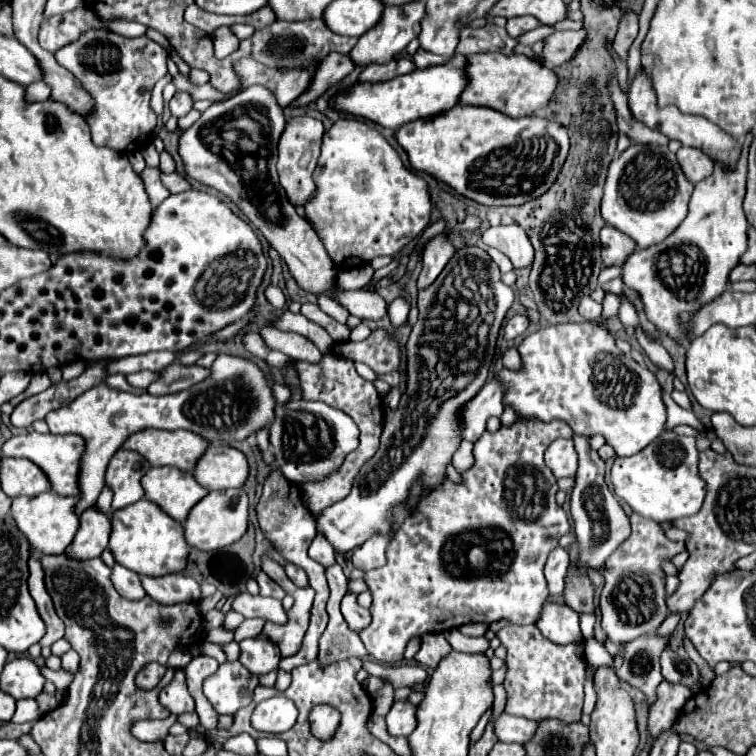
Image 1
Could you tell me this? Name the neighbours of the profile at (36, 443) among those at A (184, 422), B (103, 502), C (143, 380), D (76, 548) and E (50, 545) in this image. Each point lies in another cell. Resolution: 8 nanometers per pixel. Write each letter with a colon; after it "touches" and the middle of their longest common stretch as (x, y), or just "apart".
A: touches (83, 452)
B: apart
C: apart
D: apart
E: touches (63, 494)

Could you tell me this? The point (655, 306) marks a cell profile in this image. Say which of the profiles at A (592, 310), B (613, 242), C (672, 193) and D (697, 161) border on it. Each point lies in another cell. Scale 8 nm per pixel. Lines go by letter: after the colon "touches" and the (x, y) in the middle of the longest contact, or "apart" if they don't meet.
A: apart
B: touches (627, 256)
C: touches (677, 226)
D: touches (707, 176)

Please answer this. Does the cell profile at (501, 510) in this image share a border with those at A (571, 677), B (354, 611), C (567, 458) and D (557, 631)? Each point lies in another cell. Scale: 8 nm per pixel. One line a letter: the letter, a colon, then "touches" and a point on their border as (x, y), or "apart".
A: touches (520, 624)
B: touches (368, 623)
C: touches (544, 453)
D: touches (539, 612)

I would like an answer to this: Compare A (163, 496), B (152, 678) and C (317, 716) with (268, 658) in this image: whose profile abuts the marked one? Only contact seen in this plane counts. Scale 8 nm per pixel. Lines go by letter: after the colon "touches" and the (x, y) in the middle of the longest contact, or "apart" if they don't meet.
A: apart
B: apart
C: apart

